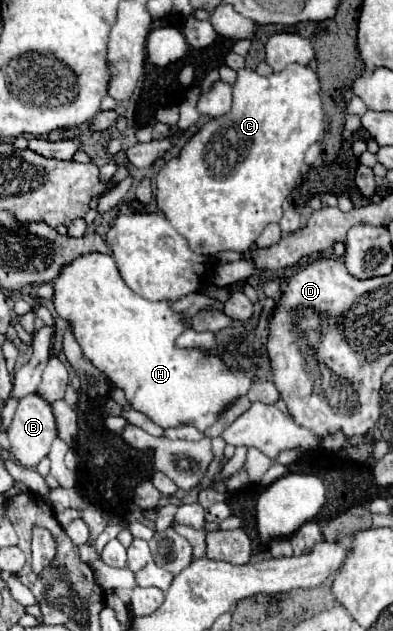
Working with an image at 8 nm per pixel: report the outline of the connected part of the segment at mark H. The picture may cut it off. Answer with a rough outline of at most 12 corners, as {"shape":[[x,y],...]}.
{"shape":[[115,259],[59,271],[85,359],[159,427],[211,427],[247,371],[177,349],[187,323]]}

